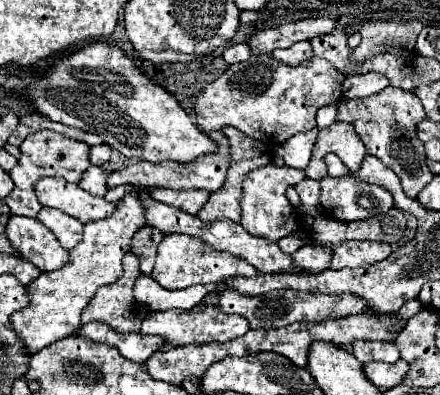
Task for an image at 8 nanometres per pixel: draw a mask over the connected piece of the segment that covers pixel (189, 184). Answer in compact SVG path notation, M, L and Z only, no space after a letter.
M210 132L208 134L212 140L218 142L220 150L216 154L206 154L202 158L196 158L190 164L178 164L178 162L160 162L160 164L152 164L152 162L134 162L122 170L114 170L108 178L108 188L114 188L118 184L138 184L144 188L174 188L174 190L196 190L202 188L206 192L214 192L222 186L222 182L226 180L226 170L230 166L230 142L224 138L222 132Z

